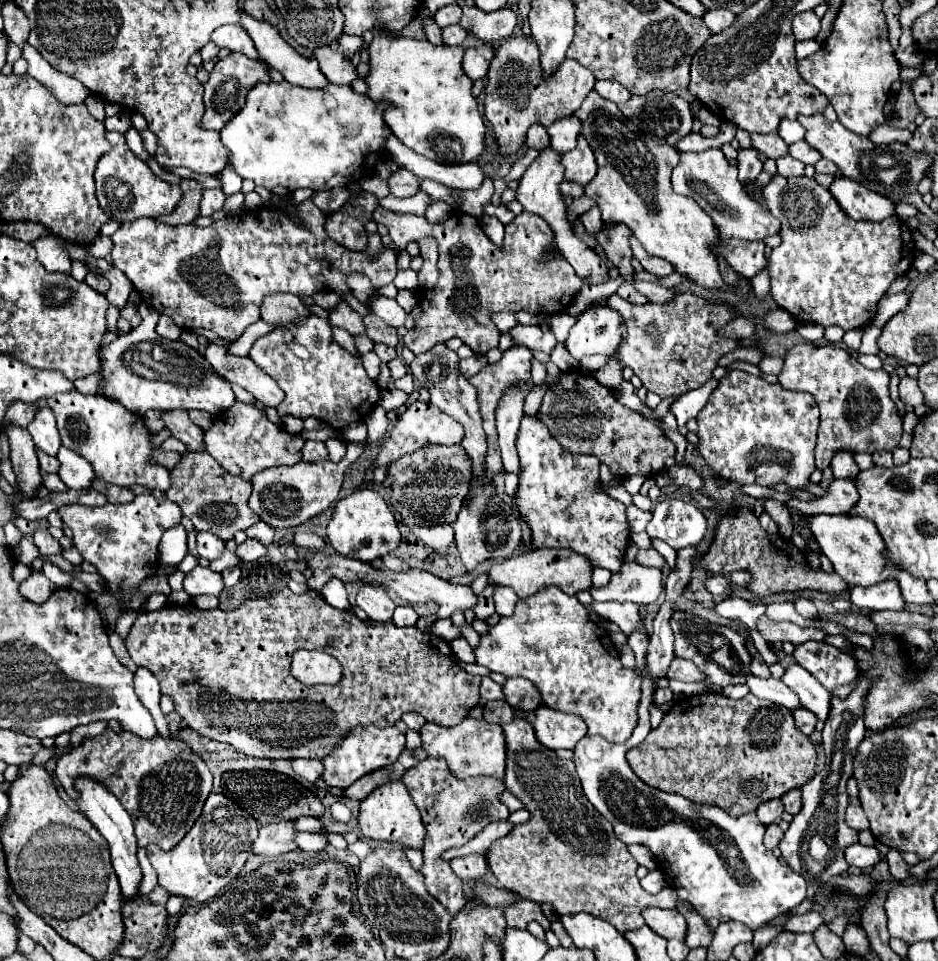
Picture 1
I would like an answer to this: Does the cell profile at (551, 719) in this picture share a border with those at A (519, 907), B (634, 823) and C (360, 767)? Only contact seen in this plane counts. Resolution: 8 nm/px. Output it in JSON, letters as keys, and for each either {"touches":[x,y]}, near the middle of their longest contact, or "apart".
{"A":"apart","B":{"touches":[578,740]},"C":"apart"}

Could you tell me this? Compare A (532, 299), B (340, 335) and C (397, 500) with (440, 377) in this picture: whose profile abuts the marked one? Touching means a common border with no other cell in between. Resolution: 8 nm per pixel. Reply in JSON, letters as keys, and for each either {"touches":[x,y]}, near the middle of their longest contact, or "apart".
{"A":{"touches":[430,348]},"B":"apart","C":{"touches":[469,460]}}

